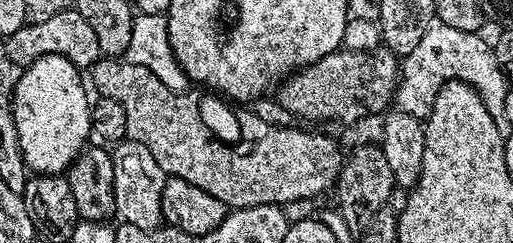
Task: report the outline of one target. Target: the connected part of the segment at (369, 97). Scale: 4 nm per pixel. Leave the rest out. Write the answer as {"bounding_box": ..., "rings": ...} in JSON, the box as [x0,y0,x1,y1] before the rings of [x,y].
{"bounding_box":[278,49,400,123],"rings":[[[340,49],[288,78],[278,88],[279,103],[289,114],[300,115],[303,119],[336,119],[339,123],[355,123],[366,115],[378,116],[392,106],[400,71],[400,60],[392,51],[374,49],[360,53]]]}

